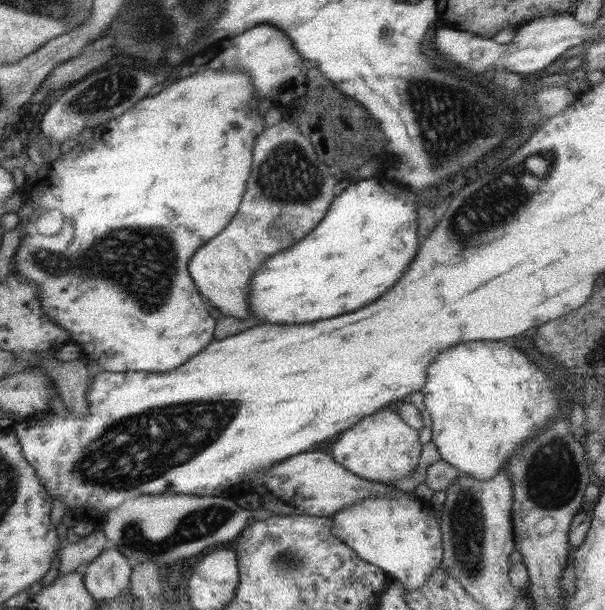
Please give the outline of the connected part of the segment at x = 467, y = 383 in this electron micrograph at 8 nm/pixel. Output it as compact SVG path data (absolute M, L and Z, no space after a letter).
M468 342L468 344L458 344L446 352L442 352L430 366L428 366L428 380L426 380L424 388L420 390L423 396L423 404L427 414L430 415L431 441L436 446L441 460L448 462L452 467L456 468L461 474L471 476L476 480L490 480L501 468L507 466L508 458L512 452L518 450L524 442L528 442L537 434L540 434L551 422L557 420L557 416L563 410L563 404L557 399L557 391L552 388L552 381L548 376L532 363L528 358L516 348L506 346L504 342Z

